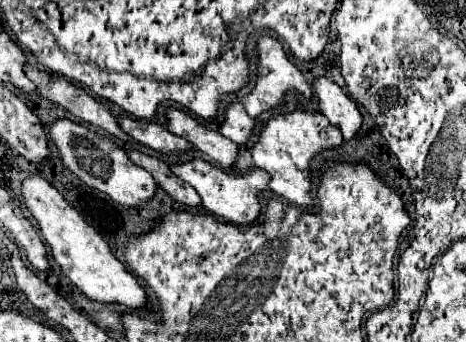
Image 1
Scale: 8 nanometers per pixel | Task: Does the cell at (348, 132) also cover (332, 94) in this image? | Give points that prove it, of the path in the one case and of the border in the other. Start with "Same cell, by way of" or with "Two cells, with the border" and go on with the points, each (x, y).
Same cell, by way of (345, 105)

